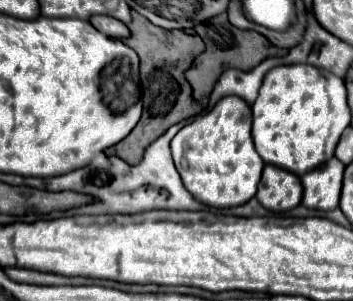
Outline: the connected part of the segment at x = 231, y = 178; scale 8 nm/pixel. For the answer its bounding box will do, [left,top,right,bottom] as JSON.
[171,96,263,208]

